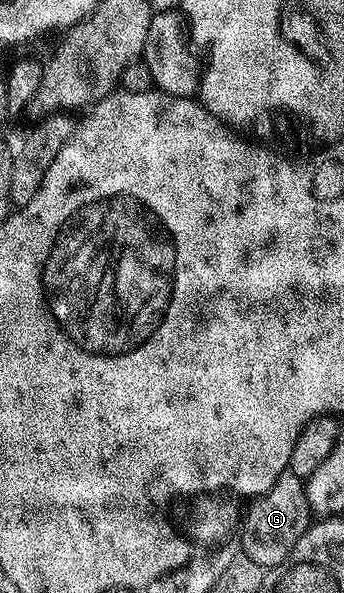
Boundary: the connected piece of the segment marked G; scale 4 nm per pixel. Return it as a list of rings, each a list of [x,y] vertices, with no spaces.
[[[287,470],[281,474],[279,481],[275,481],[275,485],[271,485],[269,492],[256,496],[250,502],[253,504],[250,505],[249,512],[246,510],[240,520],[239,538],[241,537],[240,550],[251,557],[251,561],[266,569],[280,567],[291,553],[295,541],[303,537],[311,522],[305,485],[306,480],[300,479],[294,471]]]

